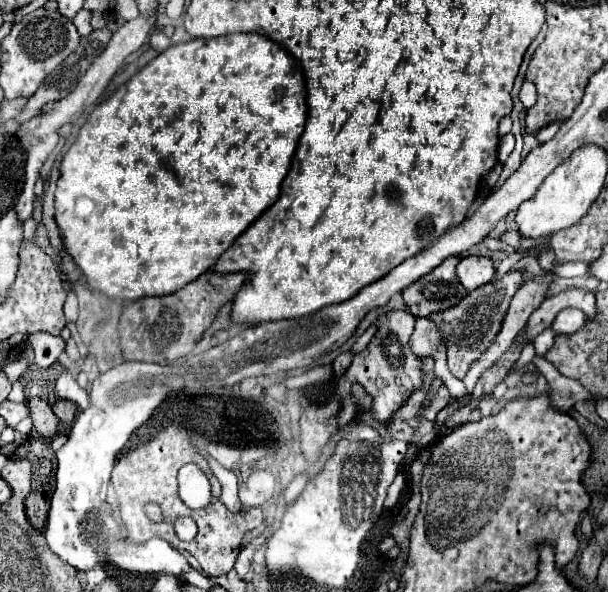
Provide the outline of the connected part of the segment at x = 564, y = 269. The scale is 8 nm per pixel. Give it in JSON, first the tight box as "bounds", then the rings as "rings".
{"bounds":[555,263,587,277],"rings":[[[559,263],[555,265],[555,273],[559,277],[579,277],[587,273],[587,265],[585,263]]]}

